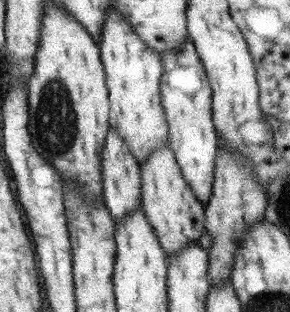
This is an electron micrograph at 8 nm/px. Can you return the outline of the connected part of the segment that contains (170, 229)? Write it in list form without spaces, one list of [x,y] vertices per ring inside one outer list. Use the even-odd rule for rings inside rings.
[[[168,144],[157,148],[141,166],[141,183],[141,209],[167,257],[199,240],[205,232],[205,207],[192,194]]]

